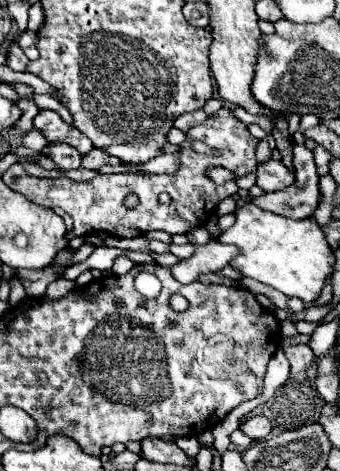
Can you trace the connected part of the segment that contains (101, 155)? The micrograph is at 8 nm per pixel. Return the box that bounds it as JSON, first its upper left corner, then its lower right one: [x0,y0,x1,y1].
[81,148,121,170]

